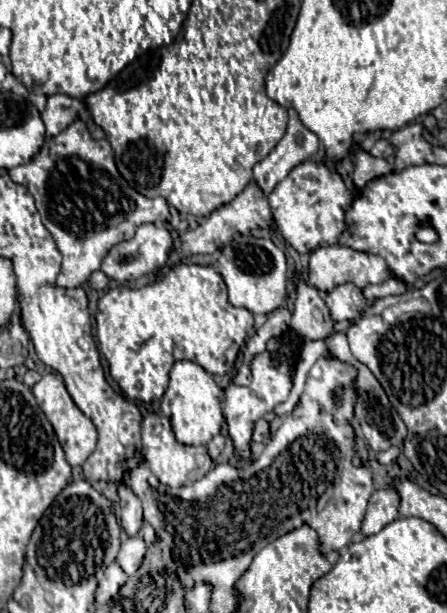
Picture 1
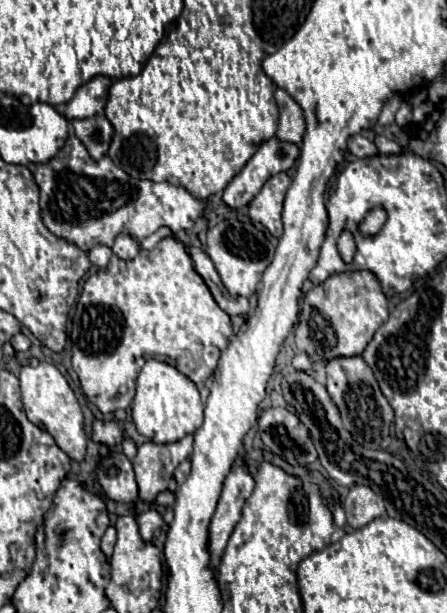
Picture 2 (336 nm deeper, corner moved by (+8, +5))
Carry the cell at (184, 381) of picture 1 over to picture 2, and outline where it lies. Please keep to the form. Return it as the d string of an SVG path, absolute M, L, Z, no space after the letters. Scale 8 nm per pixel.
M146 360L138 374L136 396L132 402L132 420L142 436L156 444L176 442L188 434L194 434L202 426L204 404L196 384L174 366L160 360Z

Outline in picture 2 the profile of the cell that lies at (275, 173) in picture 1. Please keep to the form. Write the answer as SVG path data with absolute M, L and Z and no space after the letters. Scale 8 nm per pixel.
M280 88L274 92L274 98L276 98L278 108L280 108L280 122L278 122L276 138L282 140L282 142L300 144L302 136L304 136L304 130L306 130L300 106Z

